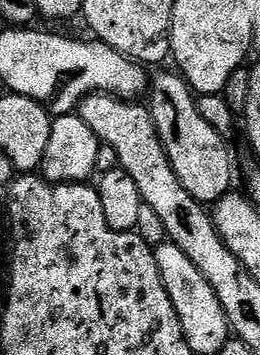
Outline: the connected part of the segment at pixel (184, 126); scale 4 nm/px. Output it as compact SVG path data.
M177 72L153 74L148 85L148 108L160 135L160 143L176 171L176 179L196 200L213 203L231 192L230 153L226 150L224 137L208 125L200 115L195 94L186 83L186 78Z

